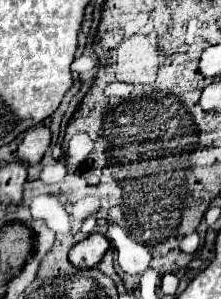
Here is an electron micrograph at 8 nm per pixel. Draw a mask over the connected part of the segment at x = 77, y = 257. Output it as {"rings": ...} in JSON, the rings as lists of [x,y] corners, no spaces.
{"rings":[[[92,233],[88,239],[74,245],[74,249],[70,251],[70,263],[76,269],[92,269],[94,265],[98,265],[102,261],[108,247],[110,247],[110,243],[104,235]]]}

